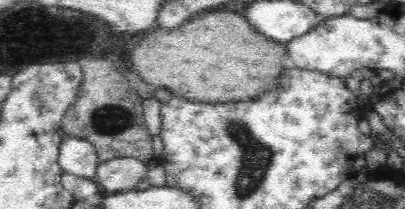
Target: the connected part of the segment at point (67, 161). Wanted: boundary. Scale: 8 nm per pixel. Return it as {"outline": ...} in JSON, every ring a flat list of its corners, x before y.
{"outline":[[71,136,63,139,58,163,70,175,93,180,100,165,93,145,89,141]]}

